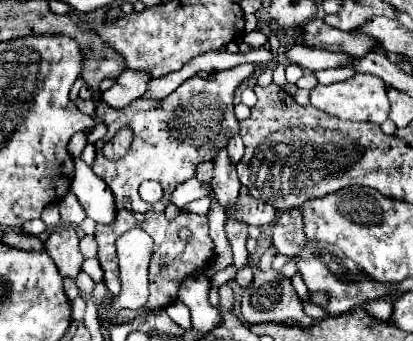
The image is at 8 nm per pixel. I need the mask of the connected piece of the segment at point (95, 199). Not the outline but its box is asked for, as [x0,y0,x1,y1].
[70,158,116,224]

